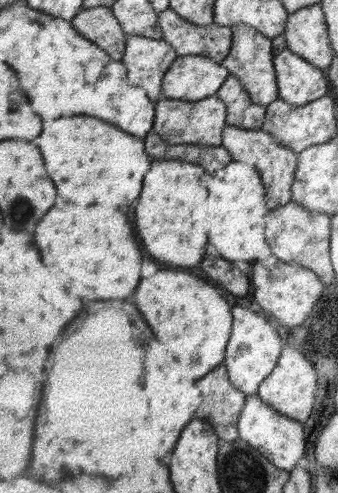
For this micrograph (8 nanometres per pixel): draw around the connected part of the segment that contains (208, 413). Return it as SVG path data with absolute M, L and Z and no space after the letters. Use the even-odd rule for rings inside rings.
M222 363L215 366L204 377L197 380L195 386L201 392L201 403L197 406L195 417L209 423L218 439L228 442L237 439L236 423L245 401L245 395L229 382L225 366Z

